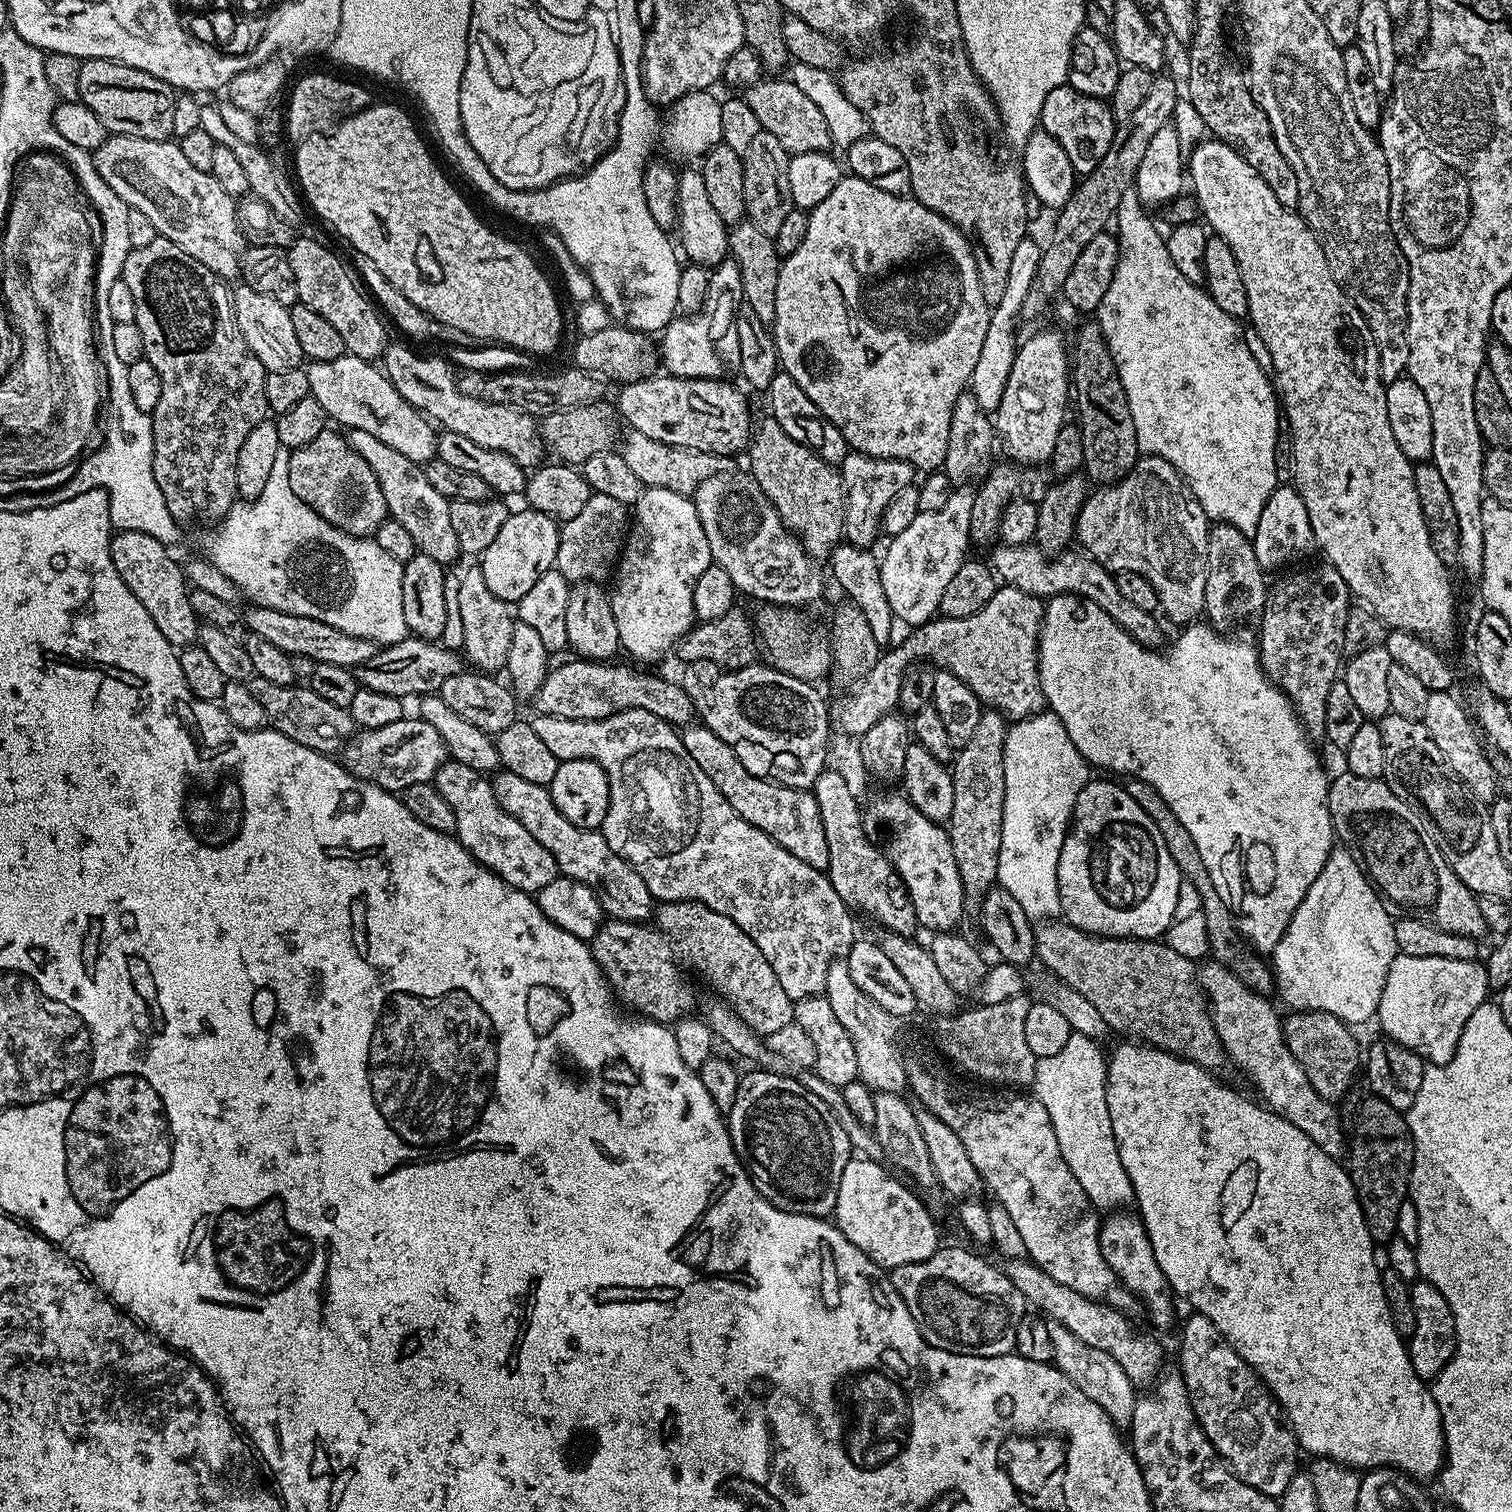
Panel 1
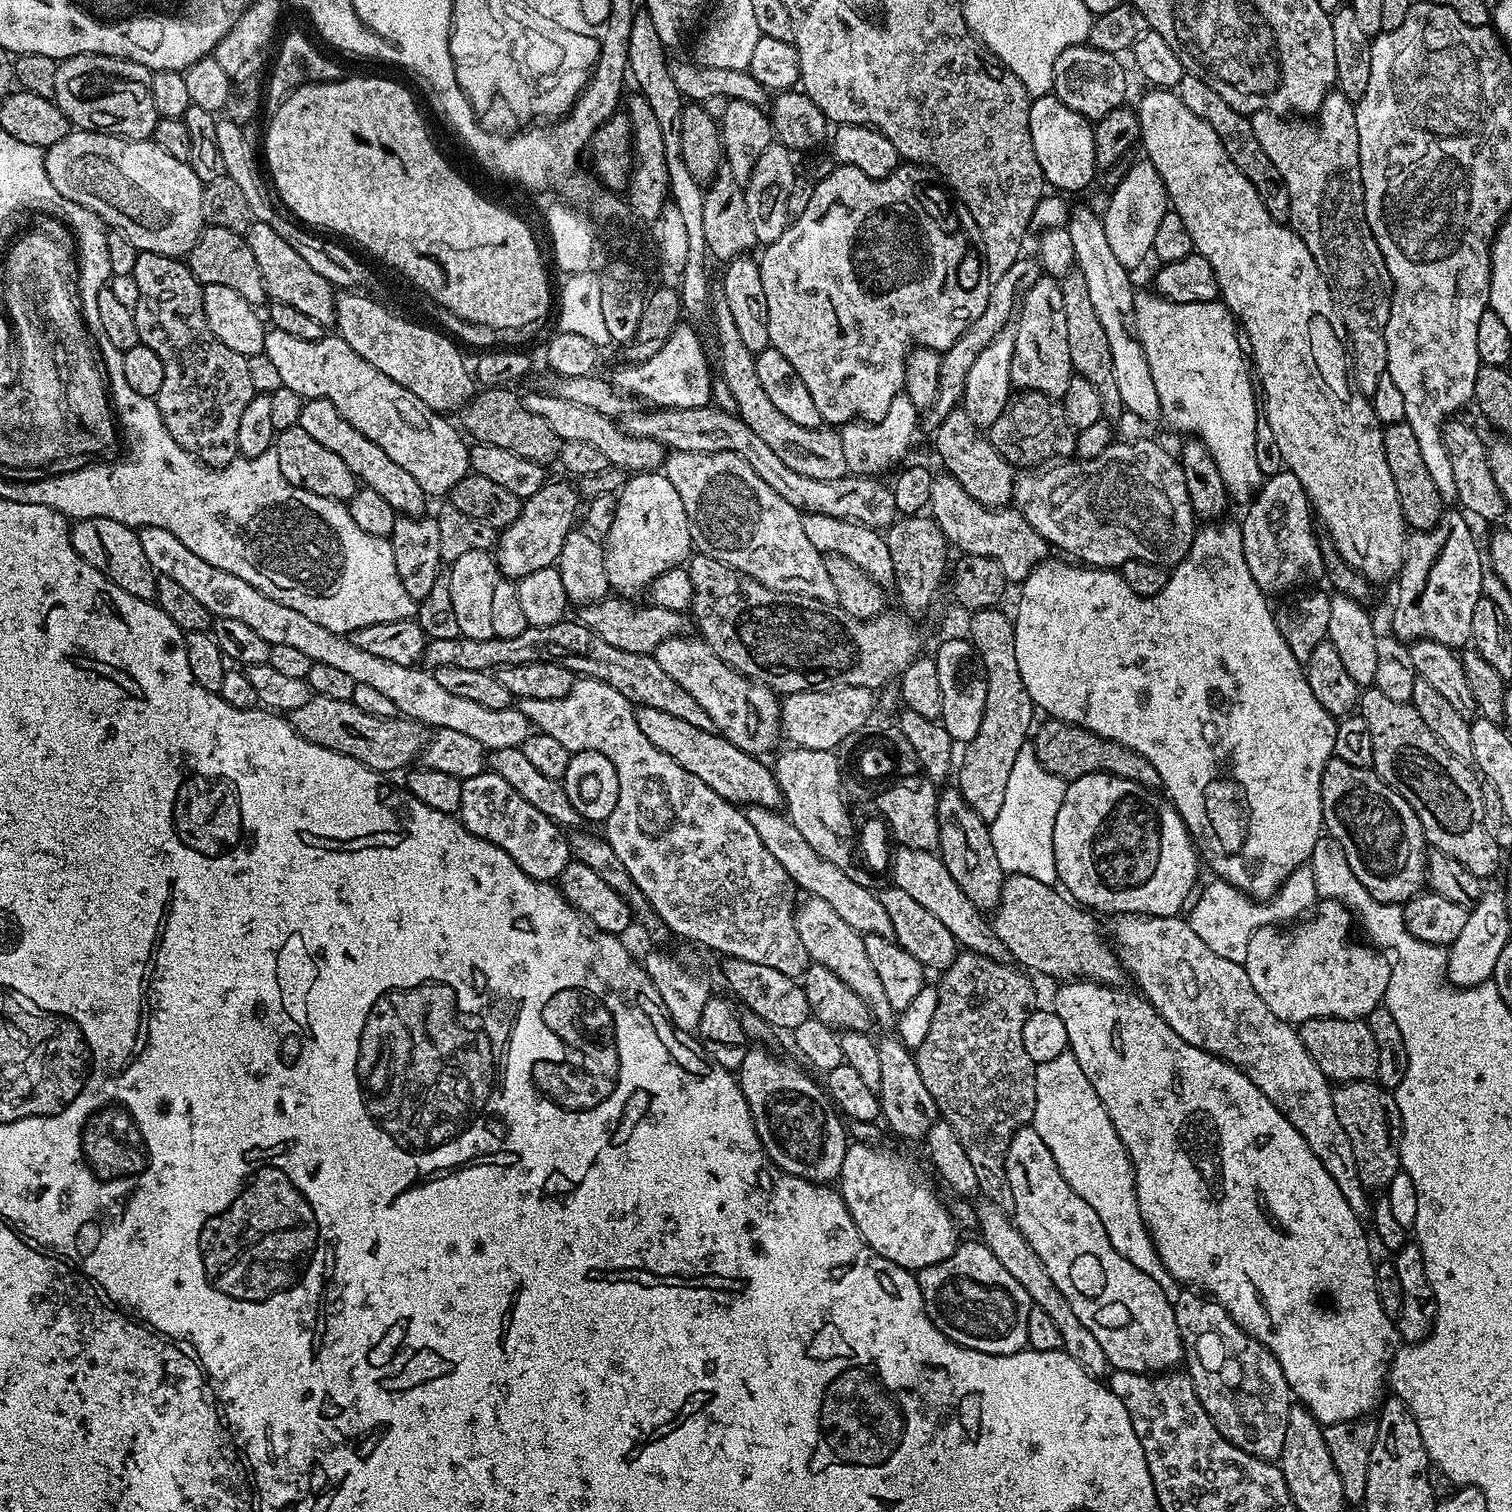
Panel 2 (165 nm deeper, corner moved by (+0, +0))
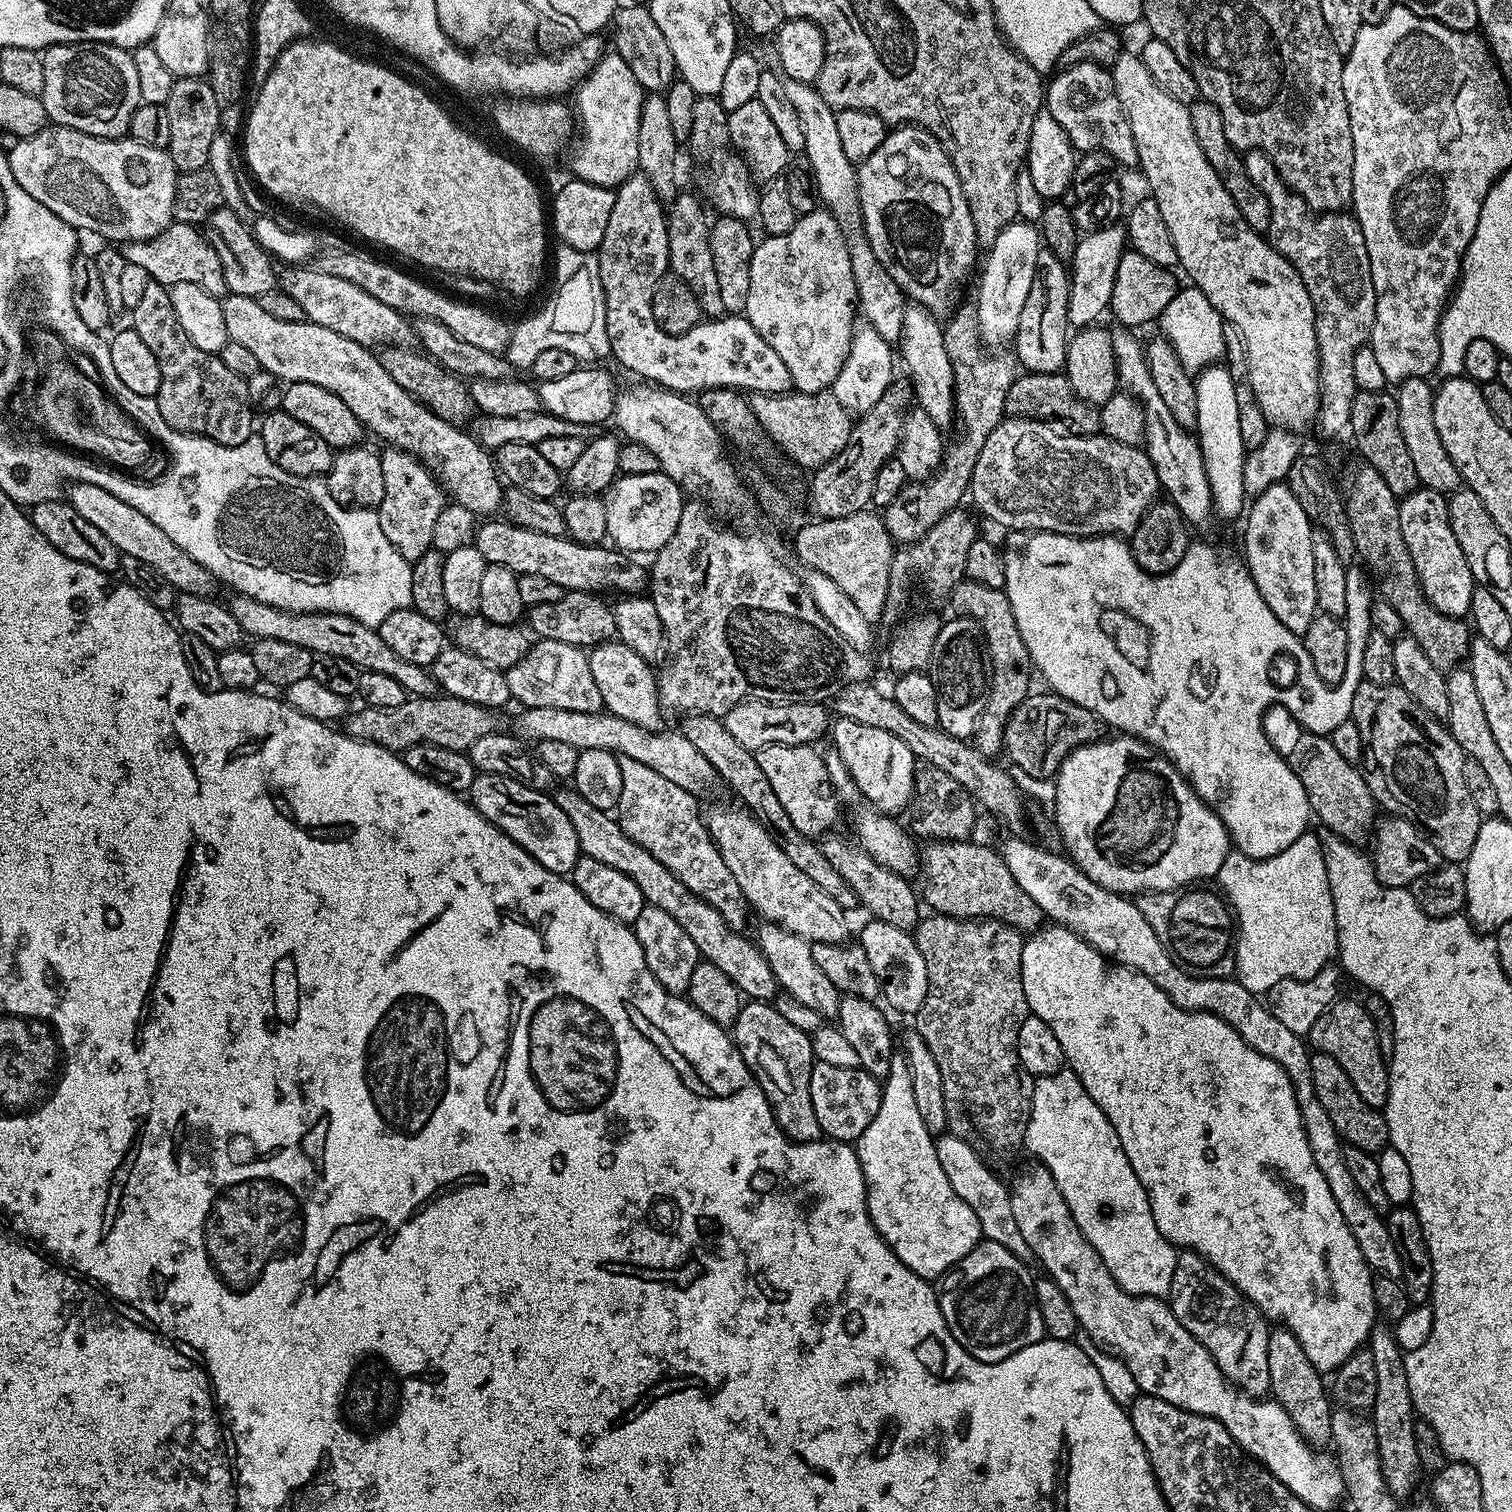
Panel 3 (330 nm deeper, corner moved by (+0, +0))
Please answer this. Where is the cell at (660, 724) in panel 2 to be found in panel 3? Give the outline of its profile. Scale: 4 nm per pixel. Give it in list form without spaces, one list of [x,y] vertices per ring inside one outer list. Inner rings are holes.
[[[613,638],[595,645],[588,652],[588,662],[590,674],[594,674],[594,682],[598,685],[598,694],[602,694],[603,711],[607,715],[634,722],[634,726],[642,726],[651,732],[661,731],[665,727],[665,717],[656,693],[657,675],[649,661],[643,660],[637,652],[630,650],[630,646]]]

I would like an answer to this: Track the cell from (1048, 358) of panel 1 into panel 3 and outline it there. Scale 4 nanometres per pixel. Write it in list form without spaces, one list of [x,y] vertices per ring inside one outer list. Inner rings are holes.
[[[1041,247],[1036,263],[1034,282],[1026,306],[1022,306],[1022,318],[1018,318],[1018,330],[1014,337],[1015,359],[1024,372],[1060,372],[1064,366],[1070,325],[1068,323],[1069,269],[1046,247]]]

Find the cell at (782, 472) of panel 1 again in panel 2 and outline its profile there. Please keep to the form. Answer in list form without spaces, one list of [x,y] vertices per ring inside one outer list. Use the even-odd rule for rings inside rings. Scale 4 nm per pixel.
[[[716,294],[711,297],[710,320],[711,316],[712,322],[716,326],[716,352],[714,348],[714,356],[715,359],[716,356],[720,359],[718,376],[730,390],[736,403],[734,412],[740,420],[746,422],[746,426],[750,426],[750,430],[754,430],[754,434],[758,434],[758,438],[762,438],[762,442],[766,442],[766,446],[770,446],[770,450],[774,450],[774,454],[778,454],[778,458],[782,458],[782,462],[786,462],[786,466],[790,466],[790,470],[798,470],[798,474],[806,474],[806,478],[818,478],[819,480],[837,480],[849,475],[846,457],[842,450],[842,438],[835,427],[807,428],[806,426],[798,426],[795,422],[790,422],[790,418],[786,418],[786,414],[779,412],[775,408],[774,402],[770,402],[766,390],[762,390],[762,382],[758,382],[756,357],[750,350],[746,350],[746,345],[743,344],[739,331],[735,327],[734,318],[730,315],[730,306],[726,306],[723,295]]]

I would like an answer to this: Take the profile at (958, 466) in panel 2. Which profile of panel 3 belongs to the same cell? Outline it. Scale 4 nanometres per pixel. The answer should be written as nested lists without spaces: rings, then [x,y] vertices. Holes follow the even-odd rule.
[[[909,303],[902,318],[902,330],[898,341],[898,356],[908,367],[906,373],[914,391],[919,408],[934,422],[937,428],[947,430],[953,427],[956,415],[956,387],[954,370],[944,345],[944,329],[941,321],[920,304]]]

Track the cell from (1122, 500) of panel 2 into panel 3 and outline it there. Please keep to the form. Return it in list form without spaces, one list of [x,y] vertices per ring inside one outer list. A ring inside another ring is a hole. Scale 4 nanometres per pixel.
[[[1001,420],[974,462],[970,500],[972,496],[980,507],[979,515],[989,516],[1004,530],[1018,532],[1131,534],[1162,492],[1148,453],[1143,447],[1109,440],[1103,434],[1073,436],[1055,430],[1060,431],[1042,420]]]

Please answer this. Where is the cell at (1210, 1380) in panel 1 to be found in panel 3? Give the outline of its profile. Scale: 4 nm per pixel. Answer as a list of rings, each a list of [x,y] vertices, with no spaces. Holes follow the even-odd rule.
[[[1181,1251],[1176,1258],[1172,1289],[1167,1299],[1174,1318],[1210,1350],[1218,1370],[1226,1380],[1246,1394],[1257,1398],[1269,1395],[1270,1358],[1268,1357],[1269,1321],[1221,1274],[1205,1256]]]

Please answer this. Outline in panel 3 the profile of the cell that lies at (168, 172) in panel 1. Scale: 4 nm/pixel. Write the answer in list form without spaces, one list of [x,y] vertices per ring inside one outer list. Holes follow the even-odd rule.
[[[61,124],[45,126],[38,134],[17,139],[13,144],[16,145],[10,150],[7,149],[6,155],[14,178],[18,178],[18,186],[22,186],[22,190],[26,190],[30,198],[54,210],[58,218],[62,218],[77,230],[82,230],[82,218],[102,218],[105,241],[127,242],[154,238],[174,223],[172,211],[178,169],[174,166],[172,157],[163,148],[146,146],[131,138],[107,140]]]

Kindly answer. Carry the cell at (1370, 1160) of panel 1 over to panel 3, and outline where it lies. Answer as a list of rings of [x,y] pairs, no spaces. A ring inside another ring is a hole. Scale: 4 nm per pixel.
[[[1313,1051],[1308,1058],[1310,1078],[1314,1086],[1314,1094],[1318,1102],[1322,1102],[1322,1110],[1330,1114],[1330,1122],[1334,1122],[1334,1130],[1340,1135],[1345,1145],[1361,1148],[1363,1152],[1379,1153],[1381,1149],[1389,1147],[1388,1127],[1384,1121],[1384,1113],[1379,1108],[1372,1108],[1362,1102],[1362,1094],[1354,1090],[1354,1082],[1346,1078],[1342,1066],[1330,1058],[1330,1054]]]

